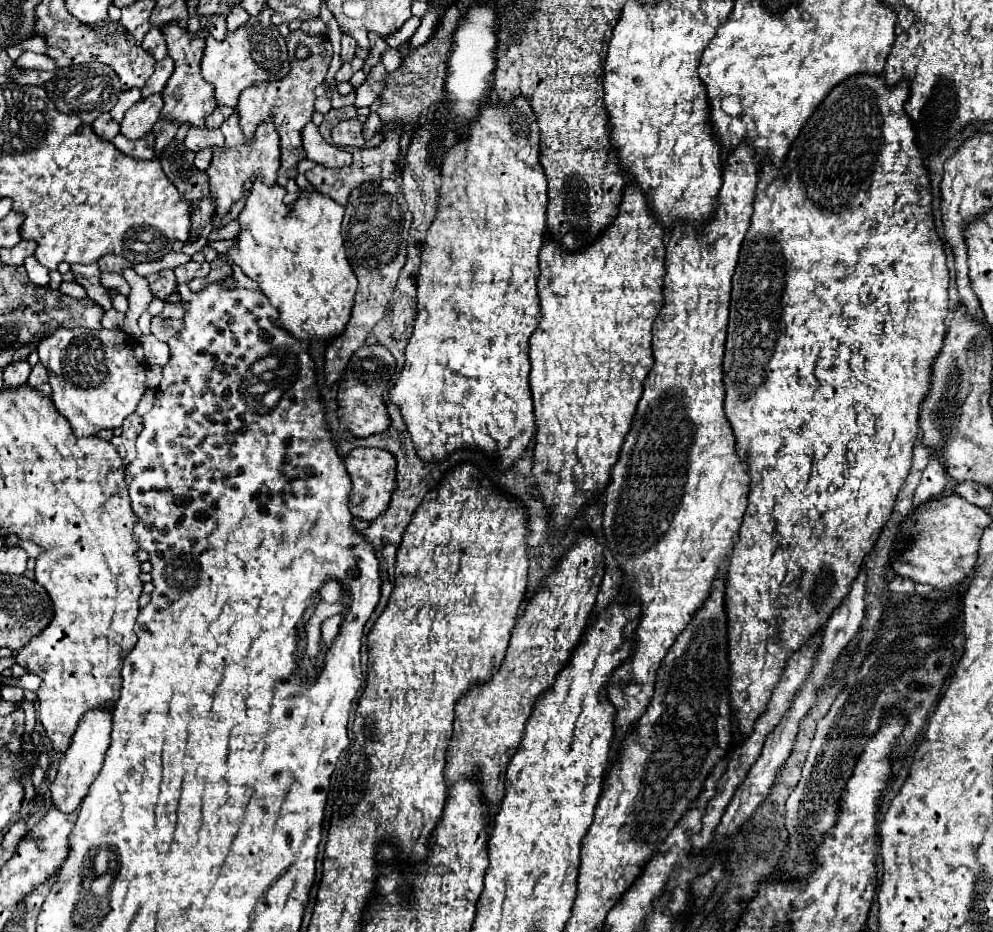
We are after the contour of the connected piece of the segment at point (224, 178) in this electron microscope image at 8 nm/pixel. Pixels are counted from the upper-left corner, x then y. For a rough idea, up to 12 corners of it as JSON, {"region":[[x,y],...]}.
{"region":[[273,120],[251,144],[213,148],[205,170],[217,224],[257,176],[275,184],[279,134]]}

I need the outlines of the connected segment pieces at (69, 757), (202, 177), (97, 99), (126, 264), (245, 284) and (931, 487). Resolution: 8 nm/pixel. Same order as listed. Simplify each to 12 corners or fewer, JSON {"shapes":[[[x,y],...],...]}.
{"shapes":[[[111,712],[81,718],[49,788],[75,814],[111,742]],[[175,138],[159,154],[163,172],[197,206],[209,196],[207,174]],[[105,64],[59,68],[45,84],[63,114],[91,124],[121,94]],[[103,256],[97,260],[101,272],[123,274],[131,262],[123,256]],[[229,264],[234,271],[236,287],[260,290],[258,284],[243,274],[241,268]],[[931,454],[915,492],[915,506],[937,498],[947,484],[939,456]]]}

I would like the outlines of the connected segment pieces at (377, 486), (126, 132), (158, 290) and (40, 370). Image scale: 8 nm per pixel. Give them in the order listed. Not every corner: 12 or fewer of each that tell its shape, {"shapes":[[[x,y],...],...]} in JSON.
{"shapes":[[[355,448],[345,466],[355,518],[375,520],[397,488],[395,456]],[[161,94],[141,98],[121,122],[135,140],[153,130],[163,108]],[[173,270],[149,274],[151,294],[165,300],[177,290]],[[43,364],[31,368],[27,384],[51,394],[47,368]]]}

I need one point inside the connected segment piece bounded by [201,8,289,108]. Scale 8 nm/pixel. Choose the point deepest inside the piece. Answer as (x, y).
(256, 52)

